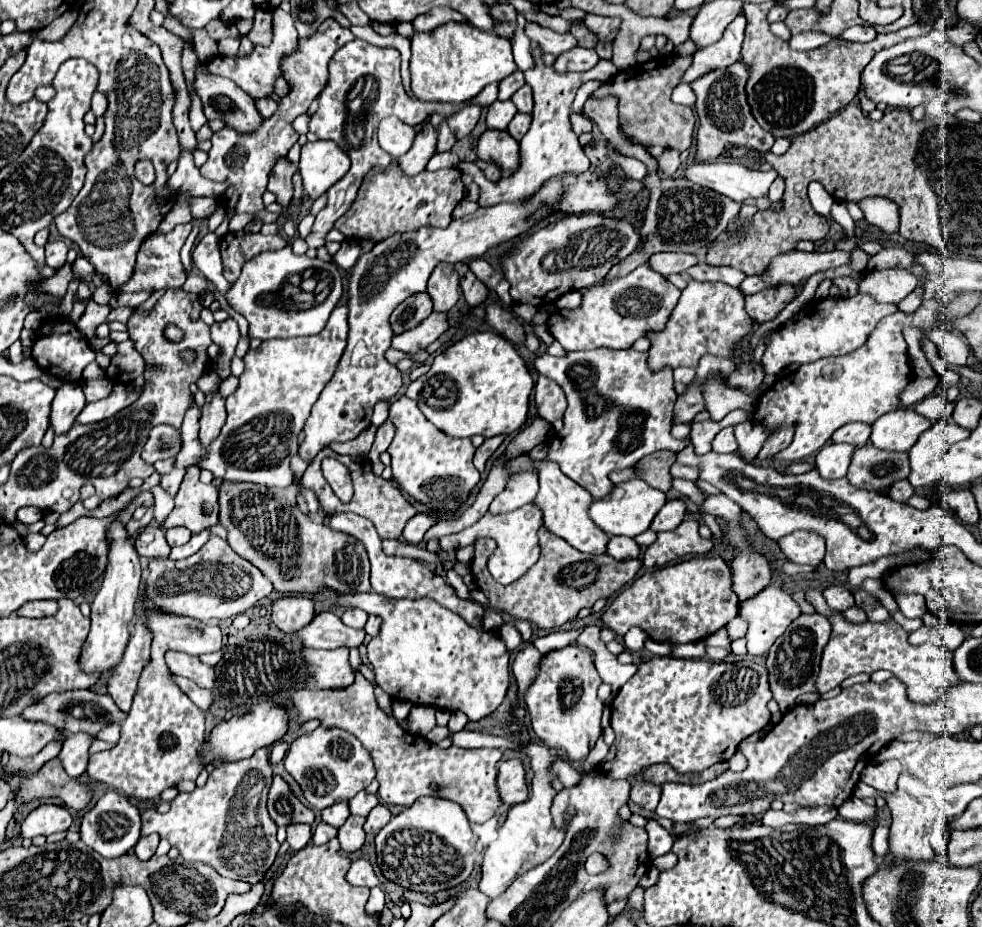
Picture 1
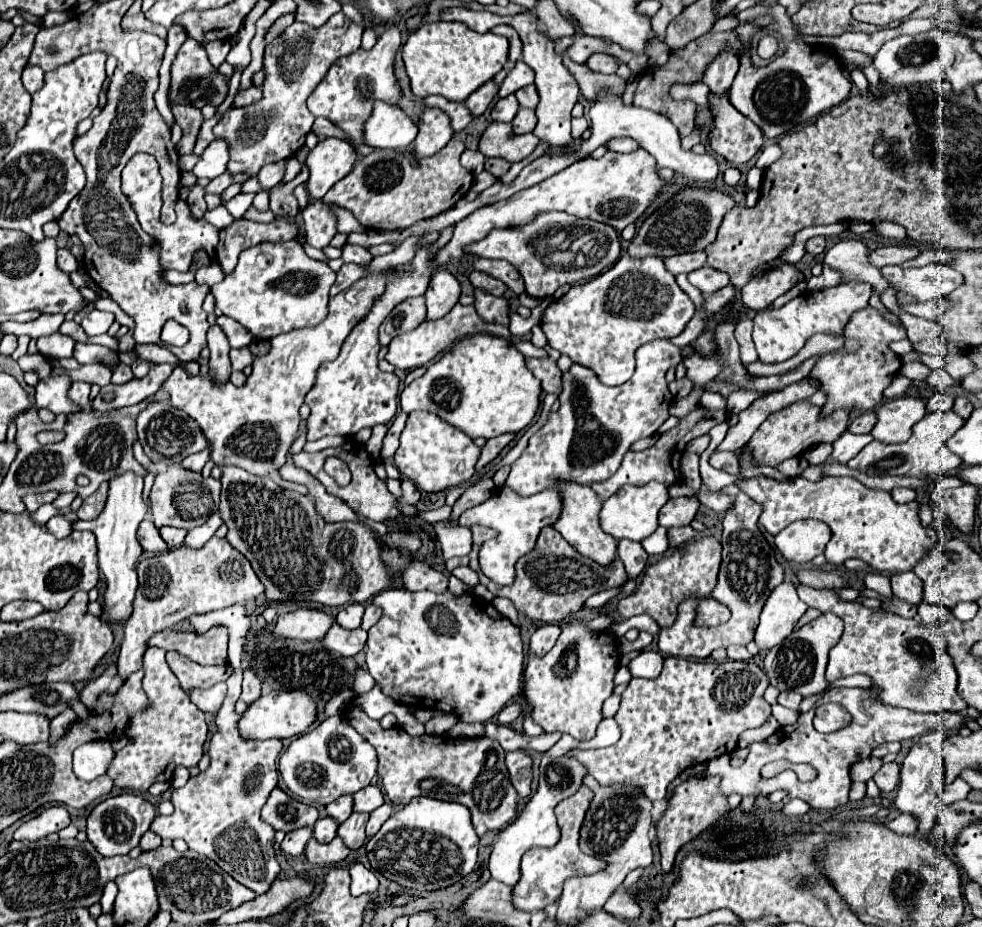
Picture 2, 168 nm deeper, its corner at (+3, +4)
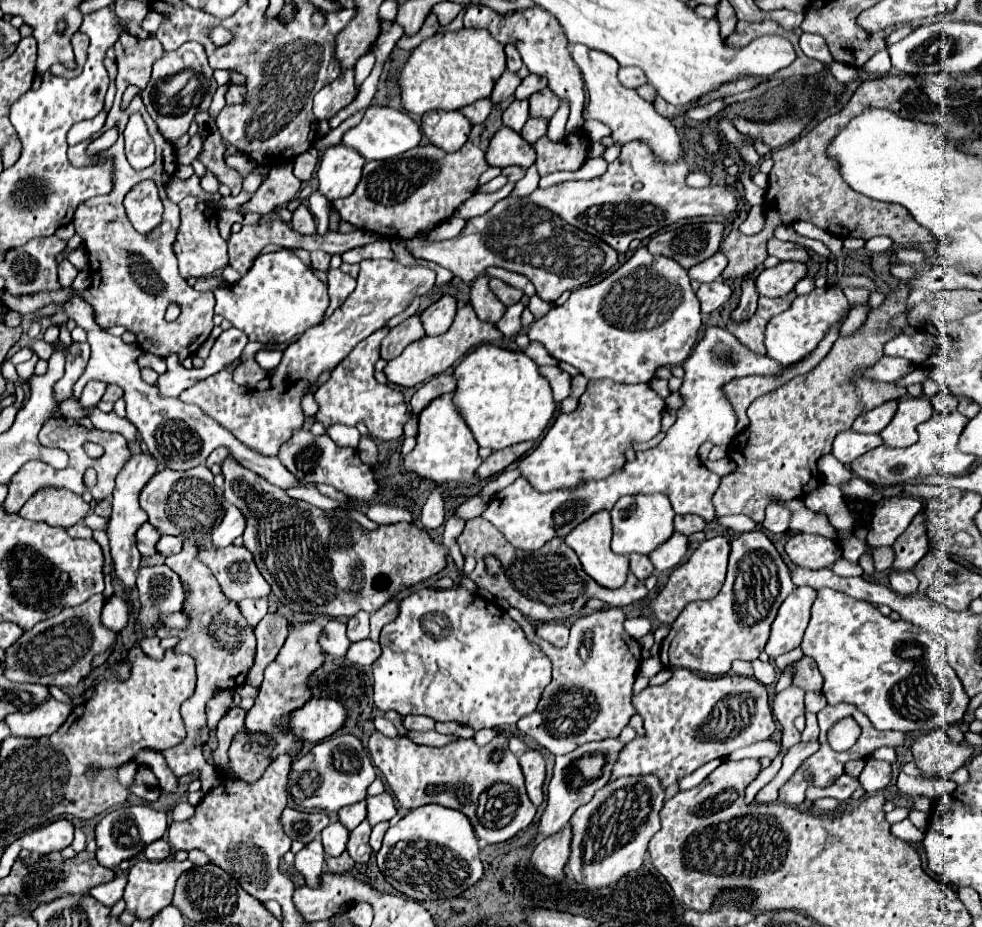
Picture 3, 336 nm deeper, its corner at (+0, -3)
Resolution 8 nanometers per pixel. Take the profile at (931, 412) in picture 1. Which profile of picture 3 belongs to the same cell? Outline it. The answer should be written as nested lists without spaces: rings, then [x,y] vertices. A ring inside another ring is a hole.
[[[942,389],[942,391],[940,391],[938,395],[934,395],[930,401],[932,401],[934,411],[940,413],[940,415],[952,413],[952,411],[956,409],[956,405],[958,405],[958,399],[956,399],[952,393],[948,393],[946,389]]]

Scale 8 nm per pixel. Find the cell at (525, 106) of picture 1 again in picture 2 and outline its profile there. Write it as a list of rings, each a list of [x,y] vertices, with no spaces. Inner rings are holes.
[[[533,84],[517,90],[515,96],[517,96],[517,102],[519,102],[521,108],[535,108],[537,102],[539,102],[539,96],[537,96],[537,90],[535,90]]]

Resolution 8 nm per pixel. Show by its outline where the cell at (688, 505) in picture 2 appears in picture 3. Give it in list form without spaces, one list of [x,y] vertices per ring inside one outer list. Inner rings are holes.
[[[676,515],[674,519],[674,527],[678,533],[684,533],[684,535],[692,535],[692,533],[698,533],[698,531],[704,531],[706,527],[706,521],[698,515]]]

